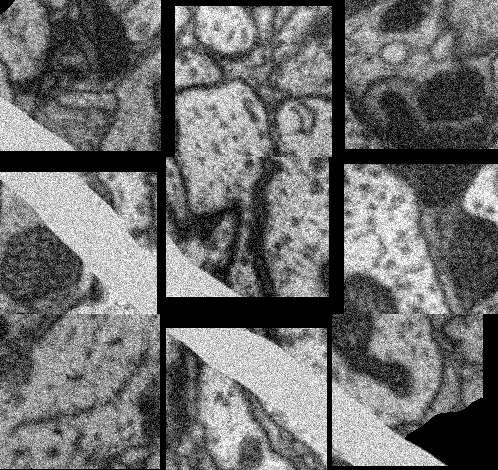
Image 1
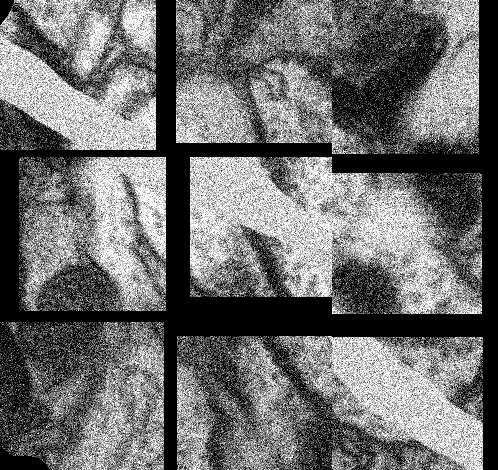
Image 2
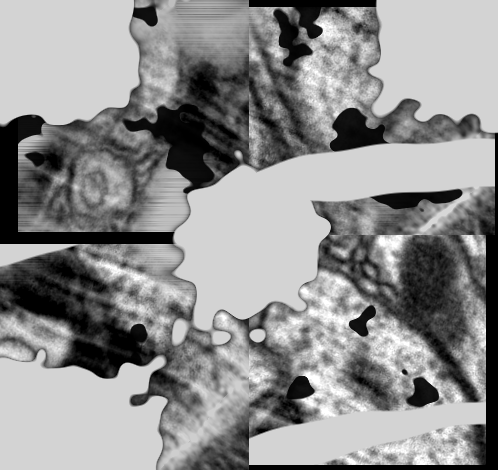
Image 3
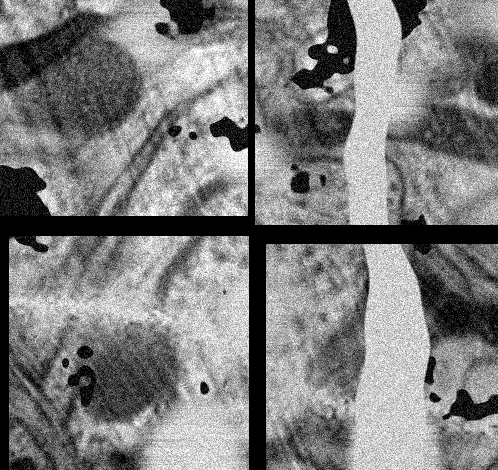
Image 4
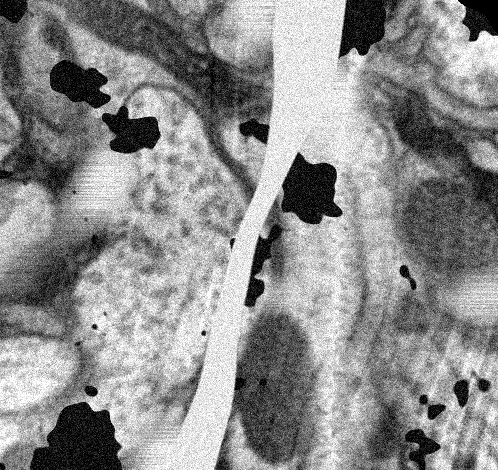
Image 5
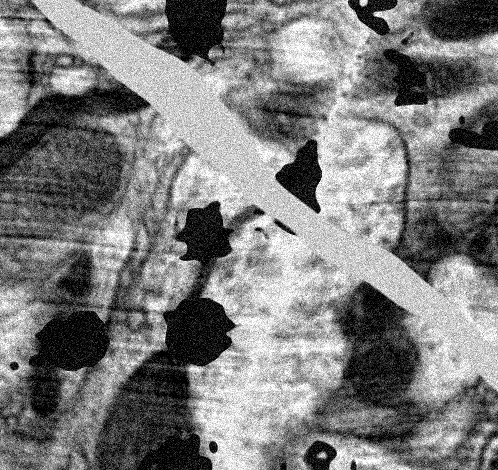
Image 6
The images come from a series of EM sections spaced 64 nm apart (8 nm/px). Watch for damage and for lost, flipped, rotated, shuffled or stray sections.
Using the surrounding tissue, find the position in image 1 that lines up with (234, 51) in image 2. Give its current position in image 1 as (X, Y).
(277, 77)

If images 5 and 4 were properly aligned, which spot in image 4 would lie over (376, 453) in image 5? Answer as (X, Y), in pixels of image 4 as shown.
(20, 329)

